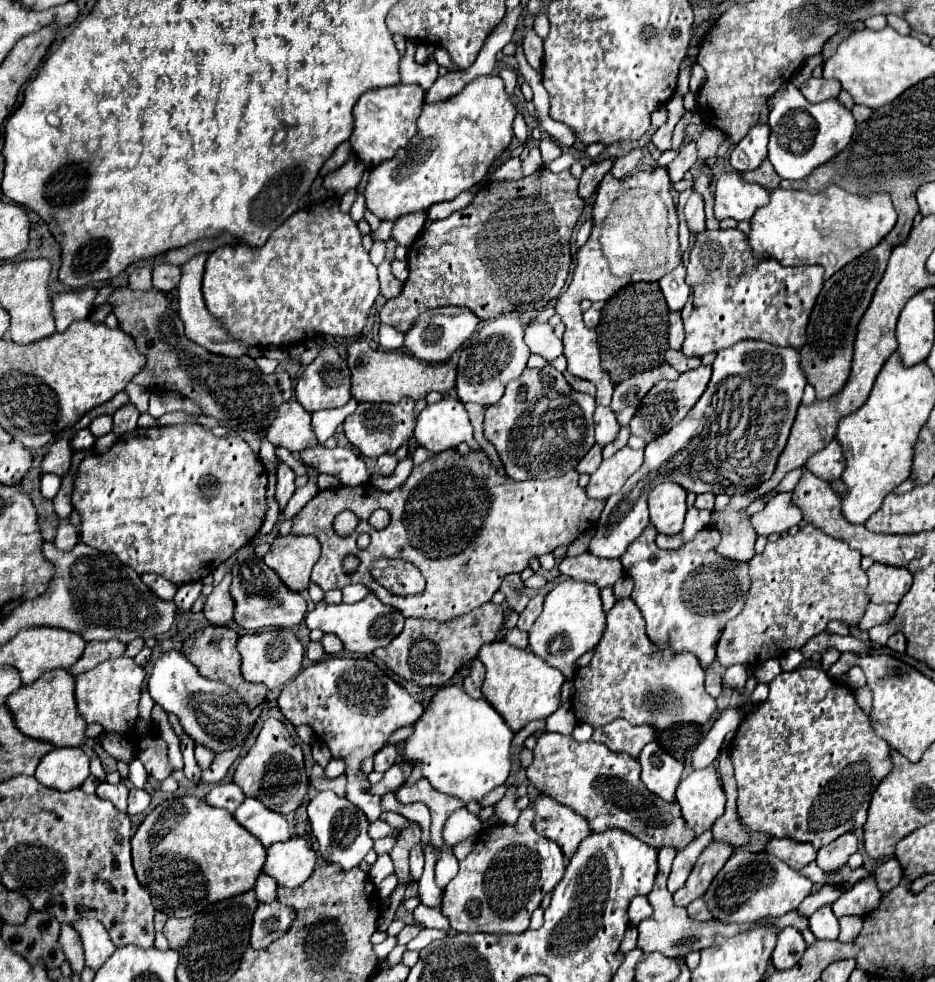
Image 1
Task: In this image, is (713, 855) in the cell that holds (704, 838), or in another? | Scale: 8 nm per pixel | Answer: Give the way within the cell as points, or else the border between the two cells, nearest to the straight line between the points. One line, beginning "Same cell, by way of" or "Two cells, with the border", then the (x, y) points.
Two cells, with the border (672, 894), (685, 885), (701, 853), (712, 843), (712, 840)

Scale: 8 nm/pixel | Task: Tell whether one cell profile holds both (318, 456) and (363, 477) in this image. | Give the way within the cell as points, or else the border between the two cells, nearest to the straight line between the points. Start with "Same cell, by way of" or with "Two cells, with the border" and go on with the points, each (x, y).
Same cell, by way of (347, 469), (358, 477)

